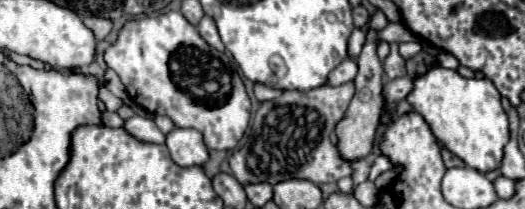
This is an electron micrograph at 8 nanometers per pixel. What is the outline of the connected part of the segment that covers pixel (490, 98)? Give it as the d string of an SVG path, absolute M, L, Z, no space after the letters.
M433 63L427 73L413 79L413 91L407 95L407 103L425 119L435 139L469 167L477 171L499 167L503 147L509 141L509 119L501 107L499 91L487 77L467 79L453 69Z

